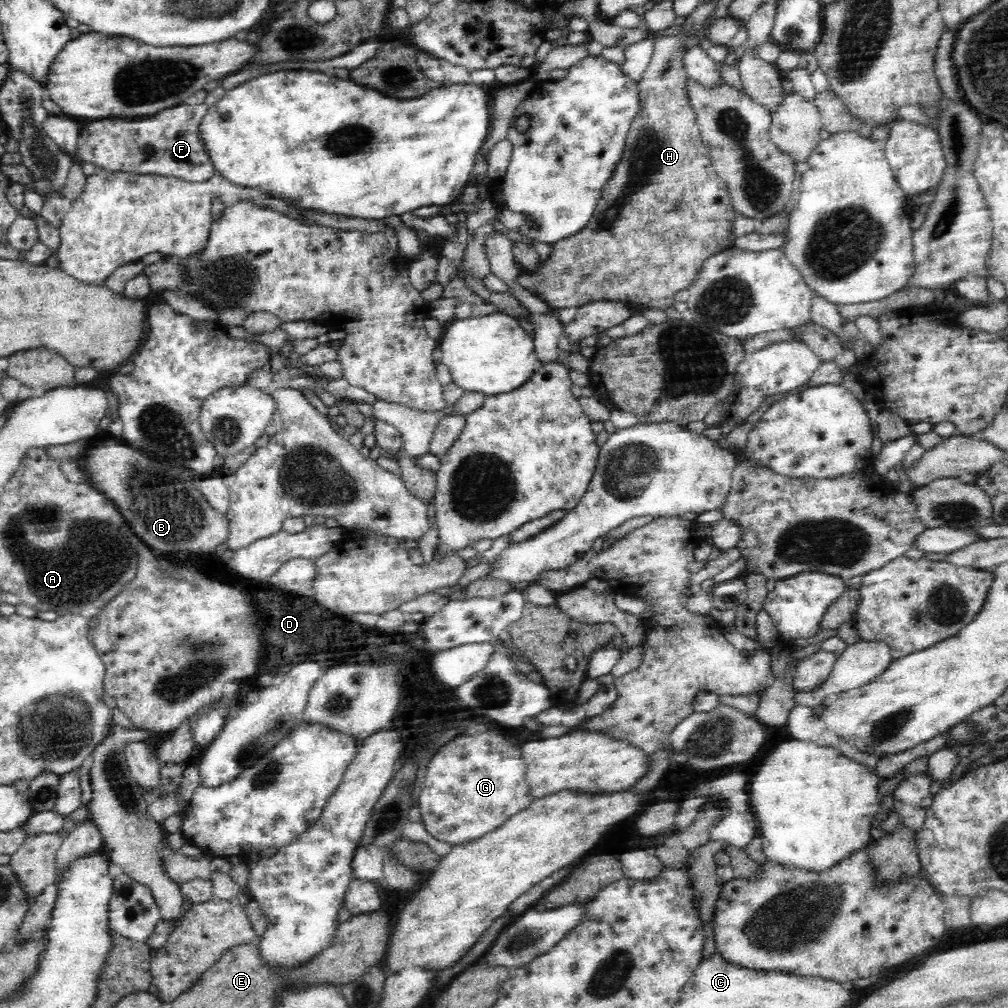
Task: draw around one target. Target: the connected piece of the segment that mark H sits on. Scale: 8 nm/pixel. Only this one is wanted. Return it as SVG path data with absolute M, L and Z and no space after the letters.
M716 3L700 4L679 21L682 30L678 34L655 39L651 62L636 84L639 109L625 137L622 162L601 189L592 218L580 232L554 242L550 258L541 262L534 272L523 272L515 279L520 287L542 296L554 310L580 308L598 301L620 301L664 310L670 304L676 305L674 295L689 289L707 258L734 245L736 236L732 226L737 212L732 206L726 183L714 172L714 166L710 166L708 148L704 148L700 138L696 111L690 105L683 86L689 78L683 67L684 48L700 44L700 36L709 32L709 26L715 20L712 19L714 10Z

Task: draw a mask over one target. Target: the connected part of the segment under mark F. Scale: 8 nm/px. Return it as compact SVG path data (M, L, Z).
M205 102L195 105L182 103L138 118L91 119L80 133L76 160L92 162L96 167L112 172L160 173L188 181L208 180L216 172L199 135L208 107Z

